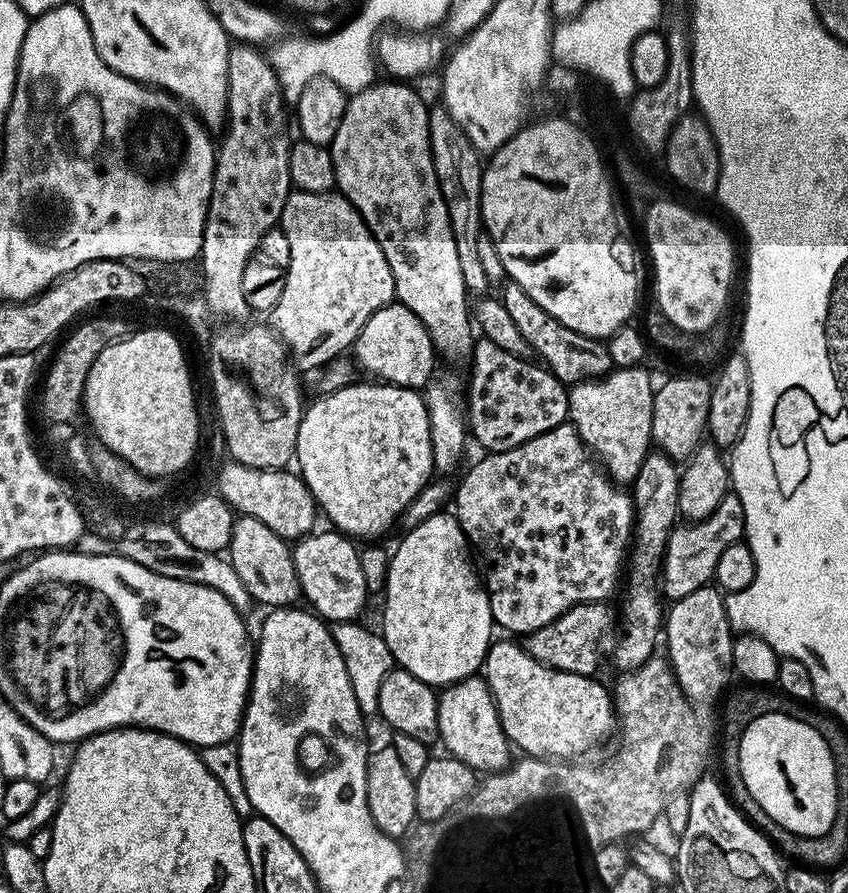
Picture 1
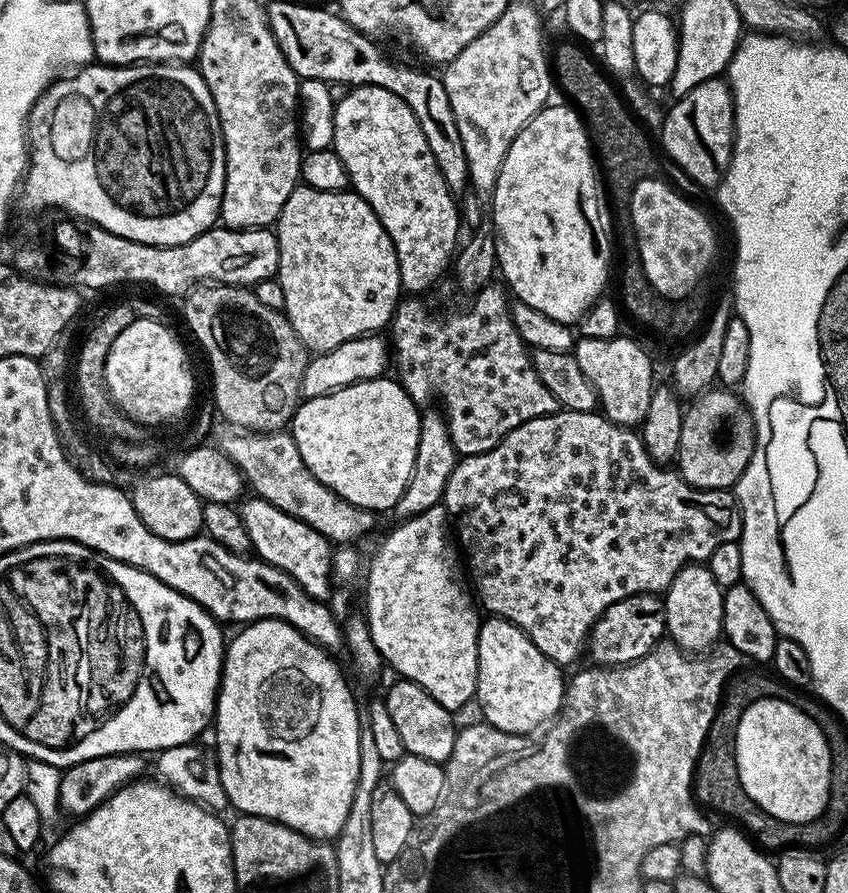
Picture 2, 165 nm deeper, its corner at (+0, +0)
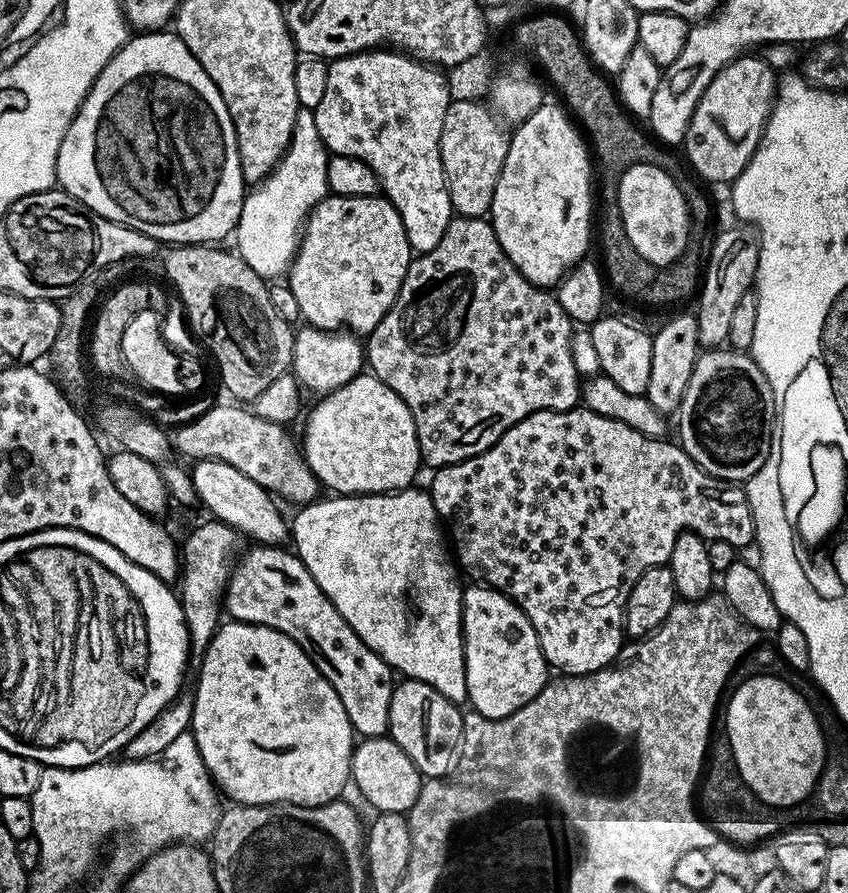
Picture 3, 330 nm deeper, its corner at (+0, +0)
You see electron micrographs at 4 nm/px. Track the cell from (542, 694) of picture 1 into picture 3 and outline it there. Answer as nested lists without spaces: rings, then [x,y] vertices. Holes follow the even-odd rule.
[[[470,586],[464,588],[464,669],[466,670],[466,690],[468,691],[467,703],[471,705],[475,712],[482,714],[486,718],[494,718],[495,720],[506,718],[510,714],[514,714],[514,710],[526,706],[526,702],[533,700],[544,689],[544,685],[550,679],[550,666],[542,654],[542,646],[538,646],[538,634],[534,634],[534,626],[530,626],[530,618],[527,614],[506,594],[502,594],[496,588],[487,586],[472,587],[476,588],[470,588]]]

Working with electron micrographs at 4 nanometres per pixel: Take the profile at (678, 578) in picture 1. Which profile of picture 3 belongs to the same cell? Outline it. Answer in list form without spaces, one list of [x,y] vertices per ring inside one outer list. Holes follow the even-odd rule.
[[[577,406],[569,412],[530,414],[525,420],[506,430],[506,434],[502,434],[502,438],[498,438],[498,442],[494,442],[494,446],[482,454],[460,464],[447,464],[445,468],[437,468],[431,473],[430,495],[436,513],[446,525],[446,532],[459,567],[476,579],[473,581],[483,582],[487,587],[496,588],[502,594],[506,594],[527,614],[530,626],[534,626],[534,634],[538,634],[538,646],[542,646],[546,662],[555,671],[557,668],[557,673],[566,676],[588,676],[613,663],[613,653],[596,652],[596,644],[600,648],[615,649],[621,643],[620,636],[622,637],[624,632],[624,603],[628,600],[630,590],[636,584],[636,580],[642,578],[642,574],[646,574],[646,570],[668,563],[674,550],[674,542],[678,542],[683,532],[696,532],[709,542],[730,542],[738,550],[744,550],[747,544],[751,545],[756,539],[756,527],[748,505],[747,491],[739,483],[720,480],[708,472],[703,472],[685,454],[679,443],[672,441],[671,444],[670,441],[668,438],[638,434],[638,430],[622,422],[614,422],[614,418],[602,418],[602,414],[594,414],[586,407]]]

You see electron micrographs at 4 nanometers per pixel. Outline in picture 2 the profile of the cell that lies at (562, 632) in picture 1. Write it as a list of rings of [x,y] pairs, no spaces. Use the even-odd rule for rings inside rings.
[[[645,594],[622,598],[614,606],[607,608],[588,631],[587,655],[592,655],[596,659],[593,661],[600,666],[629,664],[640,660],[665,639],[665,622],[664,602],[659,595]]]

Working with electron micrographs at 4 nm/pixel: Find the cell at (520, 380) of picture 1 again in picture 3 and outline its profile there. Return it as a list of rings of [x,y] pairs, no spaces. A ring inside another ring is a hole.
[[[457,215],[450,222],[450,226],[446,226],[446,234],[442,234],[442,242],[438,242],[434,250],[419,253],[409,264],[408,273],[398,290],[396,301],[390,306],[382,322],[378,322],[378,326],[367,337],[366,364],[371,375],[377,376],[383,384],[390,386],[390,390],[394,390],[394,394],[398,394],[398,398],[406,402],[414,418],[414,430],[418,438],[421,461],[427,467],[429,464],[429,469],[435,470],[445,468],[447,464],[460,464],[464,460],[482,454],[488,448],[492,448],[494,442],[498,442],[498,438],[506,434],[506,430],[510,430],[530,414],[569,412],[571,408],[581,403],[582,377],[574,366],[573,331],[572,320],[566,314],[566,310],[562,310],[555,295],[549,289],[537,288],[520,273],[518,266],[514,266],[514,262],[510,262],[510,258],[506,258],[491,223],[484,218]]]

